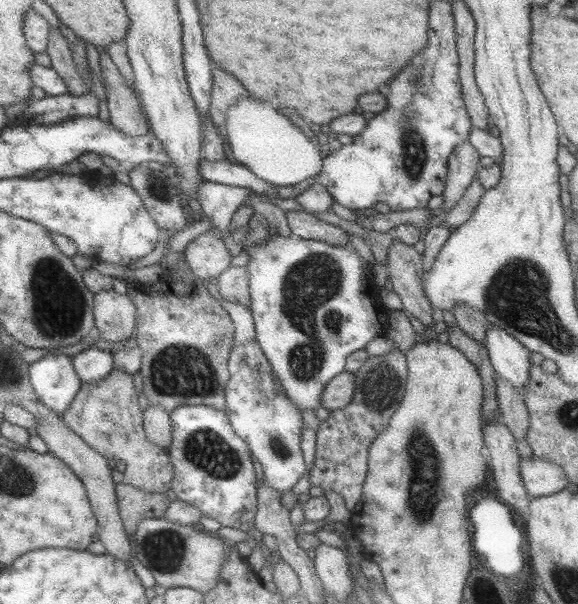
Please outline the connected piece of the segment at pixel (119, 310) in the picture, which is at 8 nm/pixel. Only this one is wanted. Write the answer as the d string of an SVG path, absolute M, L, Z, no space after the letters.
M113 288L95 293L93 308L95 327L102 339L109 342L131 340L134 337L136 324L136 305L127 294L118 294Z

